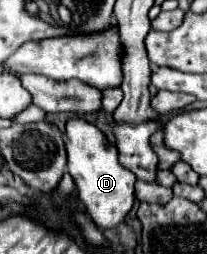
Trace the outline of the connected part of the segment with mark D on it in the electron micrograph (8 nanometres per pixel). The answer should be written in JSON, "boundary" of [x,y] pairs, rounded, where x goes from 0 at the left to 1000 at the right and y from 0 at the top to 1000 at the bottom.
{"boundary":[[[338,465],[319,480],[319,591],[329,591],[329,677],[357,701],[377,780],[406,795],[425,850],[473,898],[560,898],[589,882],[638,827],[638,803],[657,787],[647,772],[647,717],[657,693],[628,685],[599,654],[570,638],[560,583],[522,567],[512,535],[444,488],[386,465]]]}

